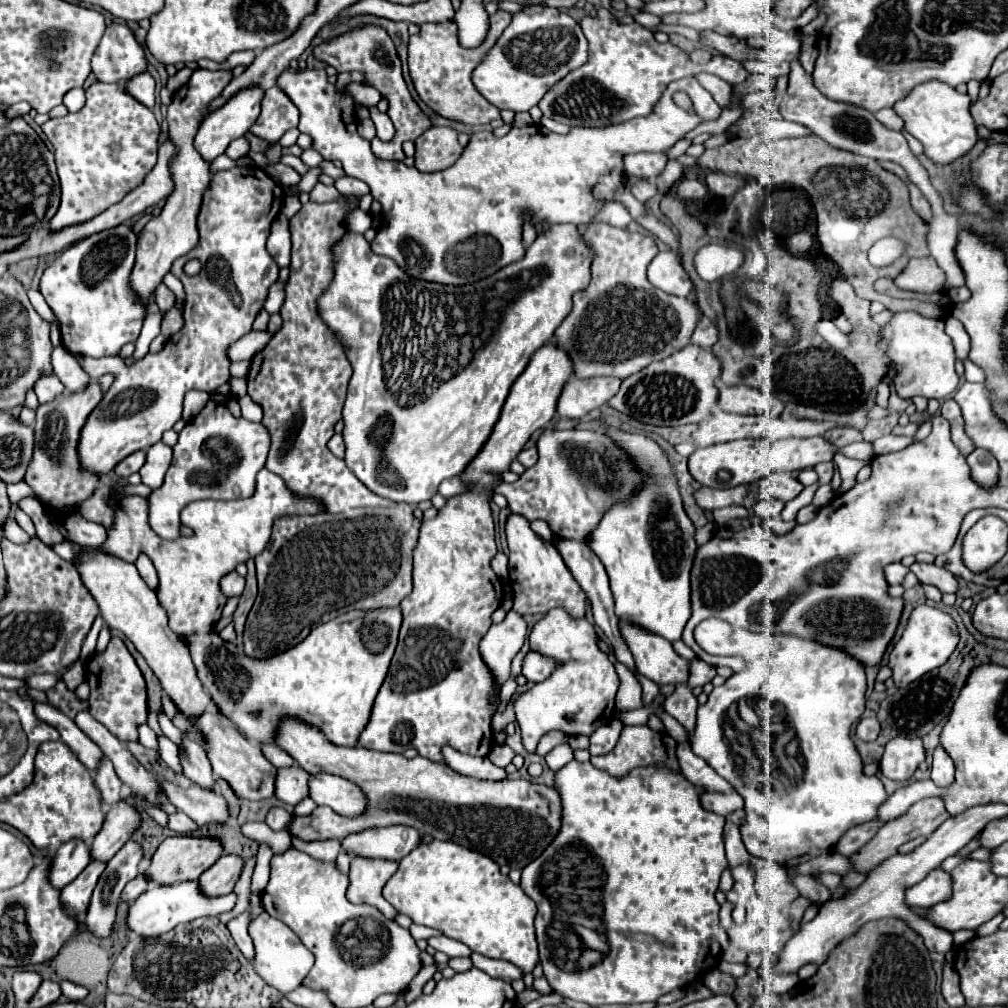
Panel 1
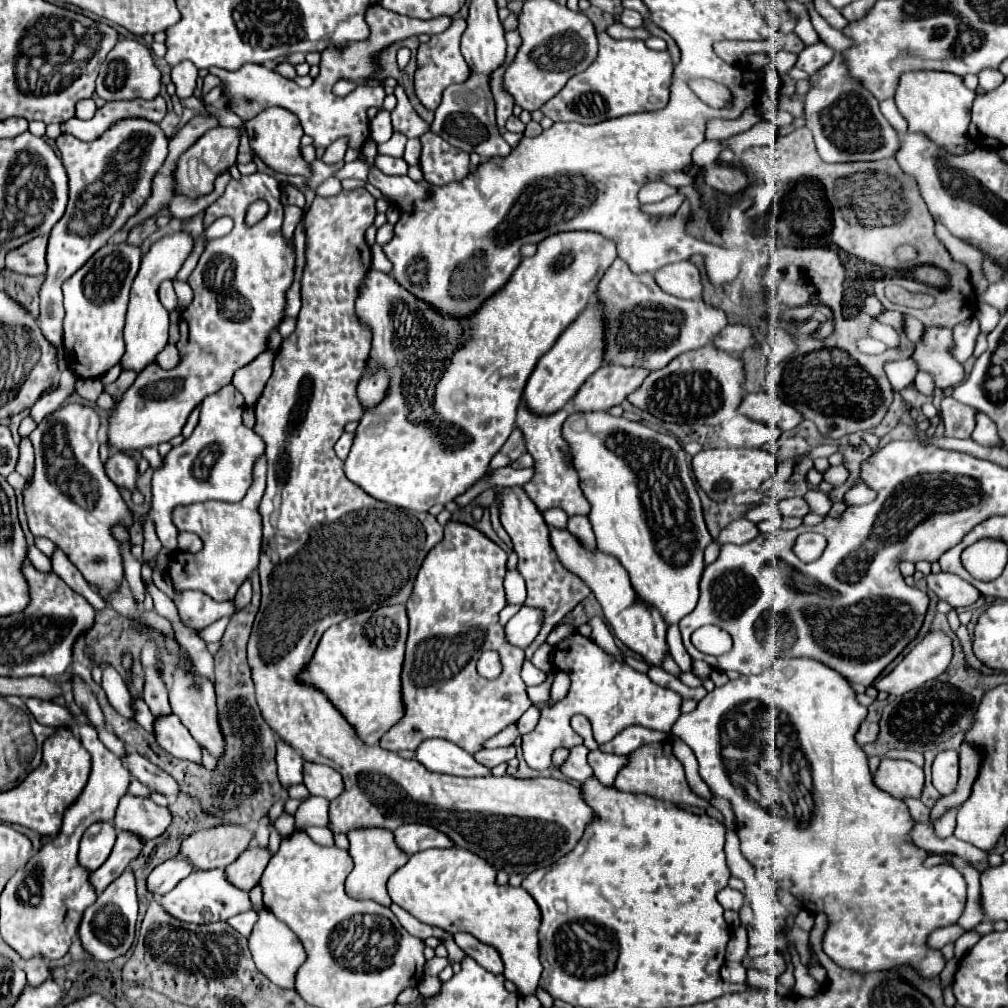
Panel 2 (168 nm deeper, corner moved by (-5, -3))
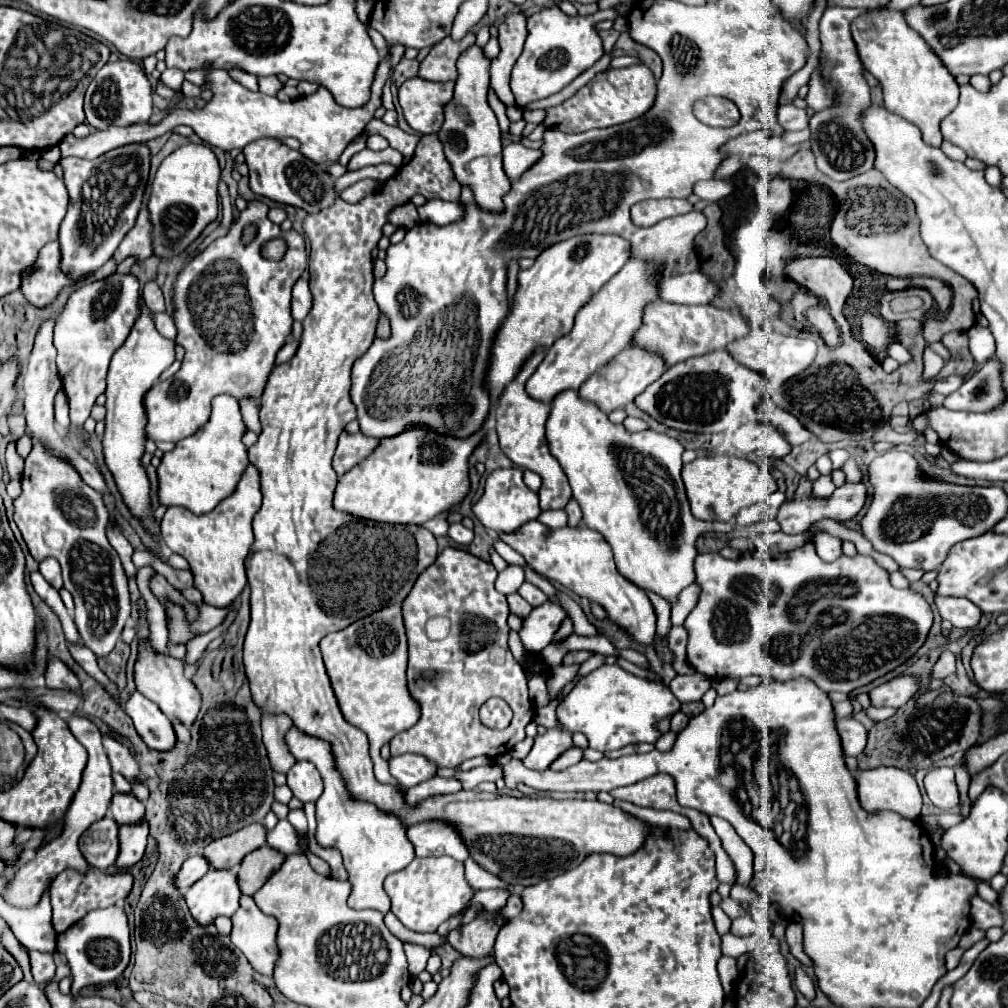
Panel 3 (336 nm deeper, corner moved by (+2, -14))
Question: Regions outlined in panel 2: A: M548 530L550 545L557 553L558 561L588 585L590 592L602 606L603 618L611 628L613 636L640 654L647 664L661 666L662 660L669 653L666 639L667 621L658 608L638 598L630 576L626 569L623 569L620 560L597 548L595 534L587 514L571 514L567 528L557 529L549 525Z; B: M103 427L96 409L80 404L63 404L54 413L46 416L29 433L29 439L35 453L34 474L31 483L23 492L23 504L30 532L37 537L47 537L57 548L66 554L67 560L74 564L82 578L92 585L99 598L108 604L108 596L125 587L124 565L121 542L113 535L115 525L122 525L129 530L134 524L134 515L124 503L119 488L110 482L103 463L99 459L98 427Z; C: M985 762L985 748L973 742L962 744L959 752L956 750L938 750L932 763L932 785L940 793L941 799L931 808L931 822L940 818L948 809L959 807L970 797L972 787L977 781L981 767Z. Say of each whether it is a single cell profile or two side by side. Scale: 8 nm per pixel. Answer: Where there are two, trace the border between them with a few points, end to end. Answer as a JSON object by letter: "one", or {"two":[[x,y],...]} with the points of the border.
{"A":{"two":[[567,528],[586,547],[589,549],[596,548]]},"B":"one","C":{"two":[[959,752],[958,780],[955,789],[950,794],[941,796]]}}

